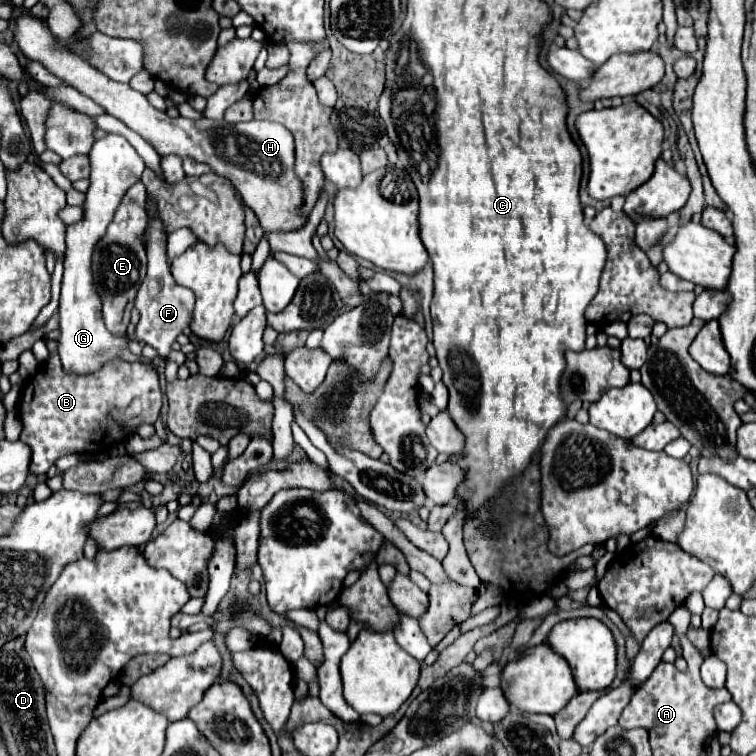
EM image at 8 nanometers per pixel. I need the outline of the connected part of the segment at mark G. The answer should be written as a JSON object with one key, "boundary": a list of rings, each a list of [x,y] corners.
{"boundary":[[[107,133],[99,141],[93,143],[89,153],[91,175],[89,175],[89,191],[87,201],[83,205],[85,217],[83,221],[67,227],[67,255],[65,255],[65,273],[61,283],[61,303],[59,303],[59,357],[63,363],[63,371],[69,375],[91,375],[97,373],[109,361],[135,361],[137,357],[129,351],[129,341],[125,337],[117,337],[107,331],[101,317],[101,301],[93,287],[91,277],[91,253],[95,243],[103,237],[107,225],[115,209],[119,207],[123,193],[141,179],[145,169],[143,159],[129,145],[129,141],[117,133]]]}

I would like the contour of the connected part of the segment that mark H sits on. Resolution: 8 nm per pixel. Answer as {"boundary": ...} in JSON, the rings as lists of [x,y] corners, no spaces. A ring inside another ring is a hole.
{"boundary":[[[17,13],[15,17],[15,41],[23,55],[31,61],[41,63],[51,75],[61,79],[65,85],[77,89],[79,93],[93,99],[105,109],[105,113],[123,121],[129,129],[137,131],[145,141],[153,145],[159,155],[179,155],[191,157],[199,163],[211,167],[213,173],[229,179],[241,193],[247,207],[251,207],[265,231],[293,231],[299,229],[307,219],[301,217],[299,205],[303,197],[303,187],[293,171],[293,137],[291,133],[273,121],[245,121],[227,123],[211,119],[185,119],[169,117],[165,111],[155,109],[147,97],[125,83],[111,81],[107,75],[89,65],[83,57],[75,55],[67,47],[57,47],[57,39],[49,25],[27,15]]]}

